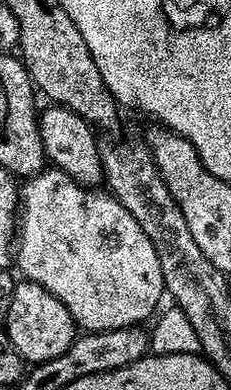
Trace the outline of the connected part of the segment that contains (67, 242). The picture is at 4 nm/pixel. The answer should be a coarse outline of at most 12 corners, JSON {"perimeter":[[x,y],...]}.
{"perimeter":[[20,190],[16,266],[86,332],[138,326],[160,256],[109,192]]}

